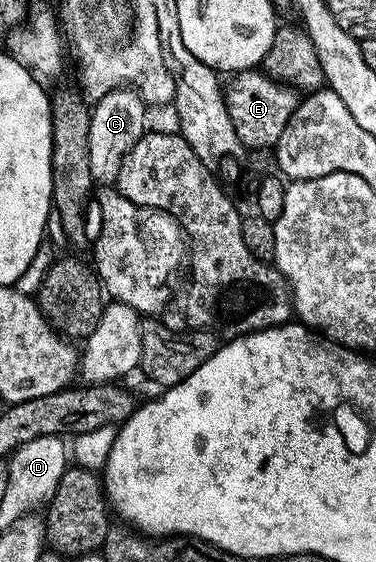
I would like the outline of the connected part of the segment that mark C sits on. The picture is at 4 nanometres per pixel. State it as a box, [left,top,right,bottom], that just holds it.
[89,87,148,187]

